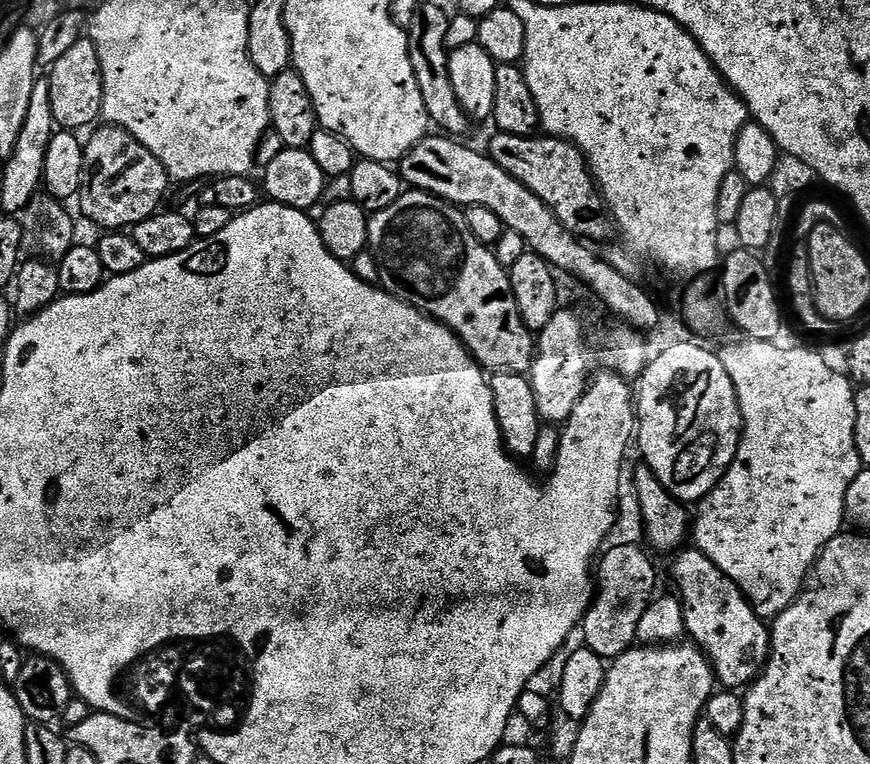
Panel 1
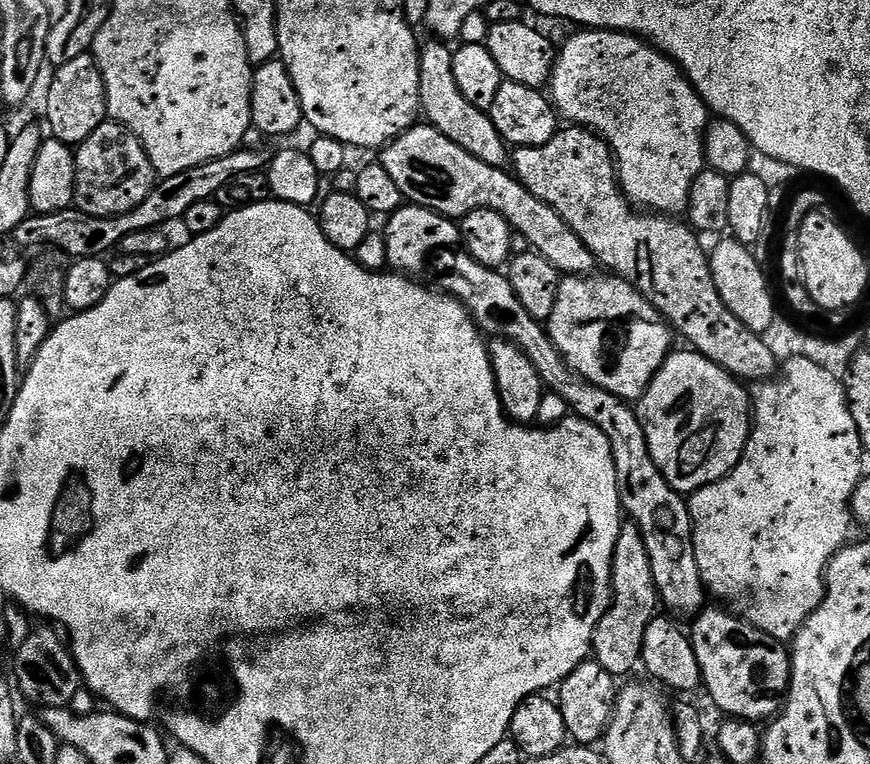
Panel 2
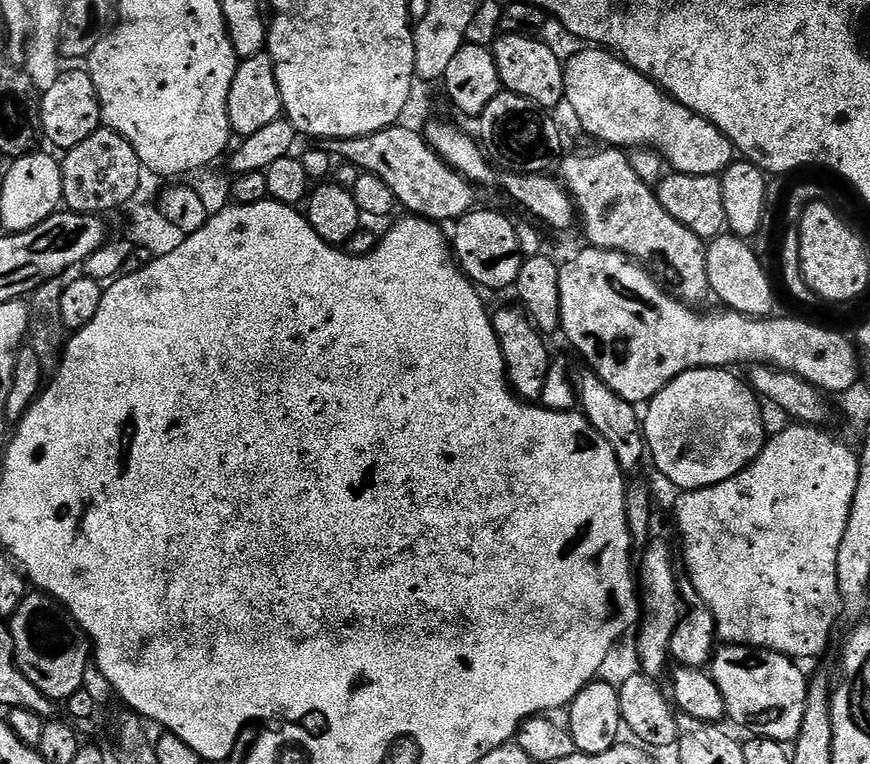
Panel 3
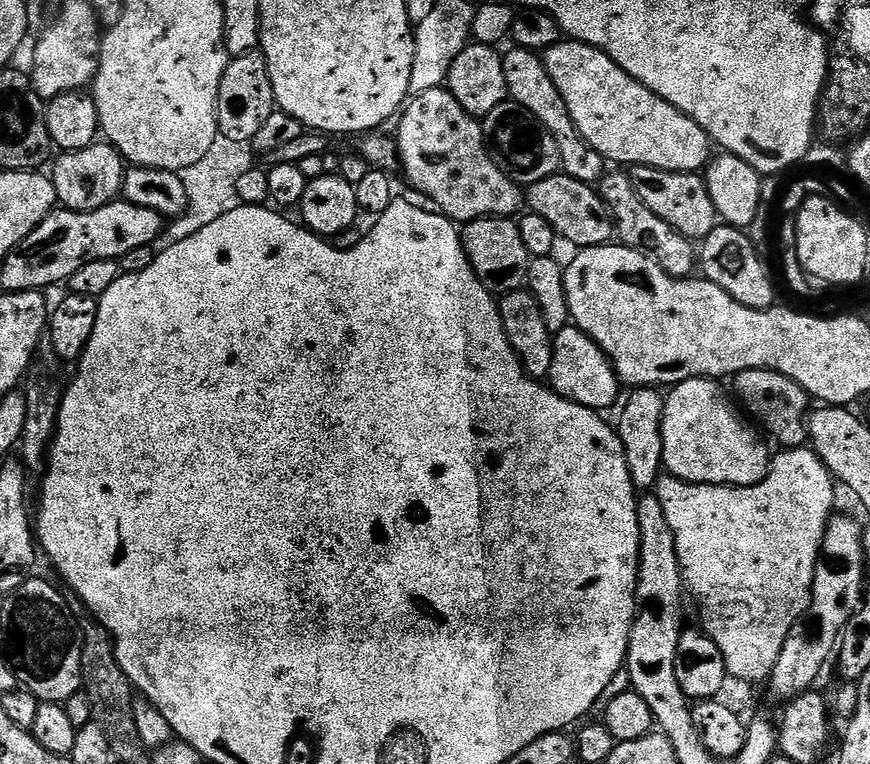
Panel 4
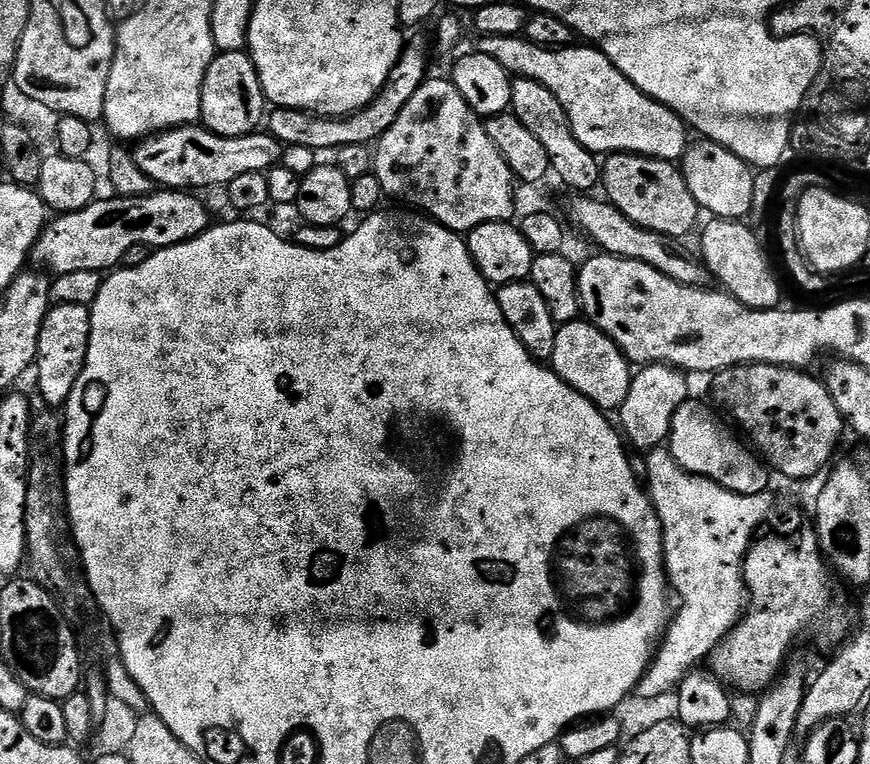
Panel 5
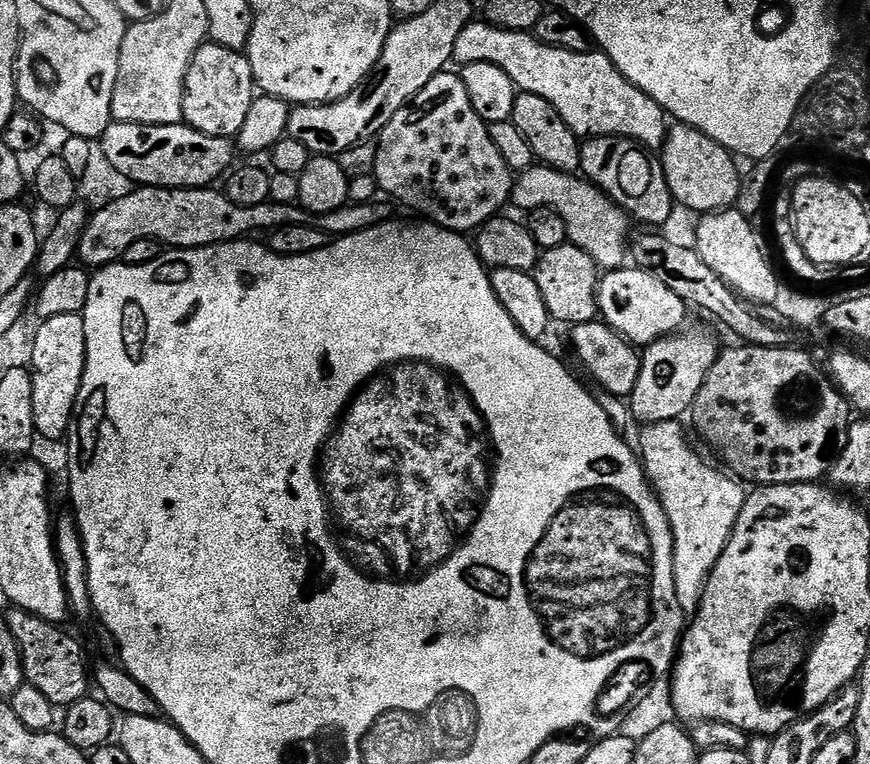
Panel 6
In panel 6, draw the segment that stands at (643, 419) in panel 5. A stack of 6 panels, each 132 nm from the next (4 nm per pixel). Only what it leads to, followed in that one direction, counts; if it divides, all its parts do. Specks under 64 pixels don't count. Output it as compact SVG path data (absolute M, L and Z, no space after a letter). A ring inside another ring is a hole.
M691 326L647 345L642 352L638 382L634 382L630 397L631 419L640 426L680 420L696 401L698 390L702 390L702 382L706 382L706 374L710 374L721 351L721 345L716 345L710 333Z

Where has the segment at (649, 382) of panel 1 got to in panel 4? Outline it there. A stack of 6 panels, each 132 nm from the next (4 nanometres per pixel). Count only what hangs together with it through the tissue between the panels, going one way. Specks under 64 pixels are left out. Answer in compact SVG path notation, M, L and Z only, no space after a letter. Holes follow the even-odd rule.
M712 378L684 380L669 391L672 393L667 393L662 418L663 467L688 484L754 486L766 478L770 451L760 441L761 433L741 415L731 399L724 397L716 384L719 383Z

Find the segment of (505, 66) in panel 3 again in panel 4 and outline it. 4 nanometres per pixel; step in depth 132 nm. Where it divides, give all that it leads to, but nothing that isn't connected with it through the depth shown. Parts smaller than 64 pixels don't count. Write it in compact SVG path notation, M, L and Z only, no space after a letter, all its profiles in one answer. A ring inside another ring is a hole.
M517 46L510 48L502 56L509 97L530 110L530 114L534 114L534 118L538 118L538 122L542 122L542 126L546 126L546 130L554 134L554 142L558 142L560 167L565 175L578 182L599 185L606 175L604 156L598 154L598 150L594 150L594 146L590 146L590 142L586 142L586 138L582 138L582 134L574 126L574 118L570 118L570 110L566 110L566 102L562 94L558 94L558 86L554 86L543 59L530 49Z

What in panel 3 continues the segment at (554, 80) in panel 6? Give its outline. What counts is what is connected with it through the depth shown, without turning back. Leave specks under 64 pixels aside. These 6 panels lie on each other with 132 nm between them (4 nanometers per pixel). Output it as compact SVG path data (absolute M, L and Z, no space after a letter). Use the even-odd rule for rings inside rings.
M585 46L580 53L574 54L564 65L564 99L567 107L572 107L576 120L601 145L621 150L636 150L643 146L655 150L670 165L672 172L691 176L720 176L732 161L737 159L736 148L706 118L691 112L686 106L676 103L654 80L649 80L641 72L636 72L619 55L599 46Z

